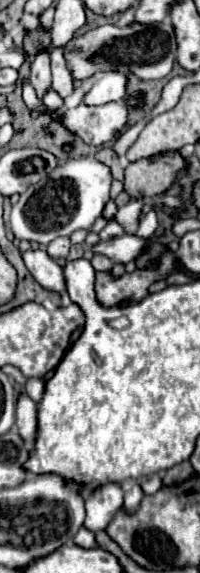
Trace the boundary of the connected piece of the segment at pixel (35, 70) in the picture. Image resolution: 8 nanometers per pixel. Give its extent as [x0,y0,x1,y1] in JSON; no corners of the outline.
[30,49,50,99]

